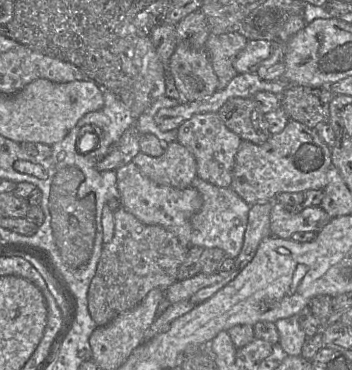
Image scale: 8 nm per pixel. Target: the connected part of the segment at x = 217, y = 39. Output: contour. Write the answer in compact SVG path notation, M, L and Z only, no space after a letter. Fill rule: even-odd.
M237 32L210 34L205 49L207 50L212 67L218 78L217 90L224 89L238 72L233 61L238 53L244 49L247 39Z

